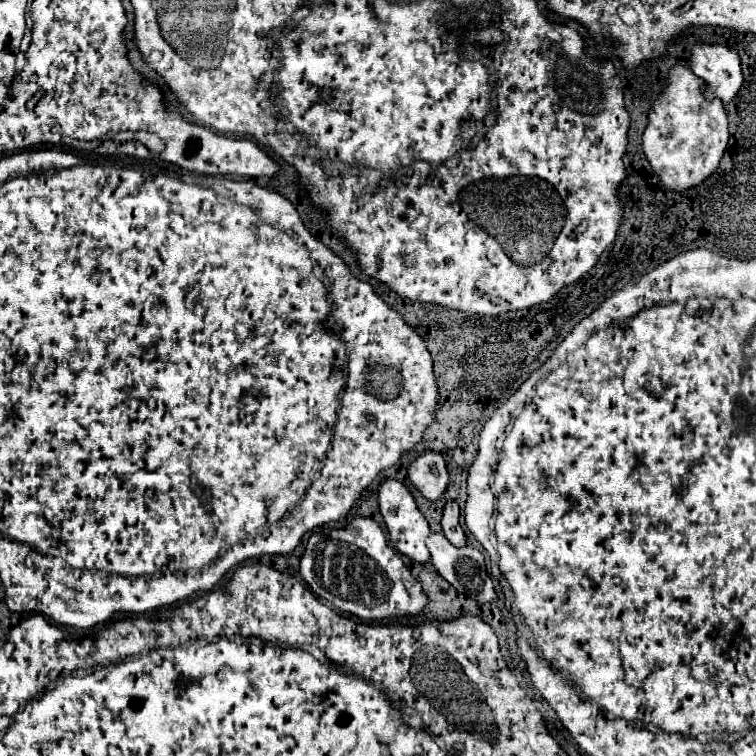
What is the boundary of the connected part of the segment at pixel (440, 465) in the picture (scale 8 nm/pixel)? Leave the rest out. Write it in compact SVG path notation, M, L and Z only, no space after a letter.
M424 451L420 457L410 461L408 477L414 483L414 487L430 501L436 501L450 481L442 455L434 451Z

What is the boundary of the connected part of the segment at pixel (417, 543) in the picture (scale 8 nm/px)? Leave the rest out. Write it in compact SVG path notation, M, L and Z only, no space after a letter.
M384 479L380 489L378 489L378 503L380 503L380 513L386 521L388 533L390 533L390 543L394 549L398 549L402 555L410 557L412 561L418 563L428 563L430 561L430 553L426 549L426 537L430 535L430 527L426 517L420 513L414 495L410 493L410 489L396 481L396 479Z

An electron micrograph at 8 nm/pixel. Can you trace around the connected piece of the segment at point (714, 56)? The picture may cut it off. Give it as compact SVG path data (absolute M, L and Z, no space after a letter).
M698 41L690 49L690 69L706 81L706 97L732 101L742 85L740 55L730 45Z

